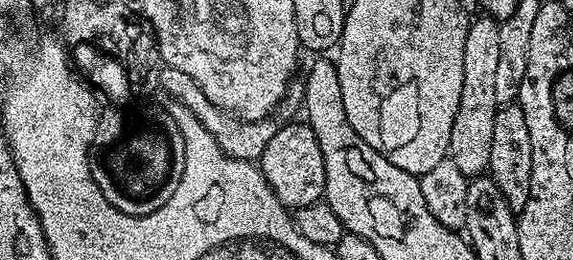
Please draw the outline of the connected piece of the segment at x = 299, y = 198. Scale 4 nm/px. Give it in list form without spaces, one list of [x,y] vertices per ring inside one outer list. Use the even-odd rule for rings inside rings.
[[[284,123],[277,128],[274,139],[262,151],[258,168],[270,183],[270,191],[278,198],[284,208],[295,211],[302,207],[310,207],[310,203],[321,200],[326,187],[326,167],[322,163],[322,147],[318,147],[318,139],[314,139],[314,131],[310,131],[307,123]]]

